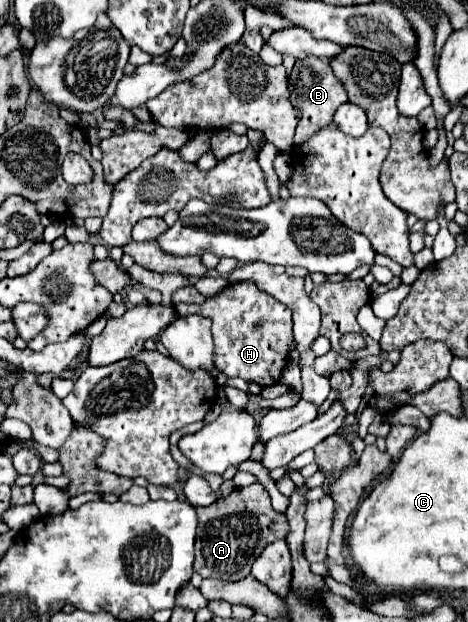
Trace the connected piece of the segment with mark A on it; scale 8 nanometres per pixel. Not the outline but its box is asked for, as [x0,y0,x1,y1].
[194,481,290,581]

